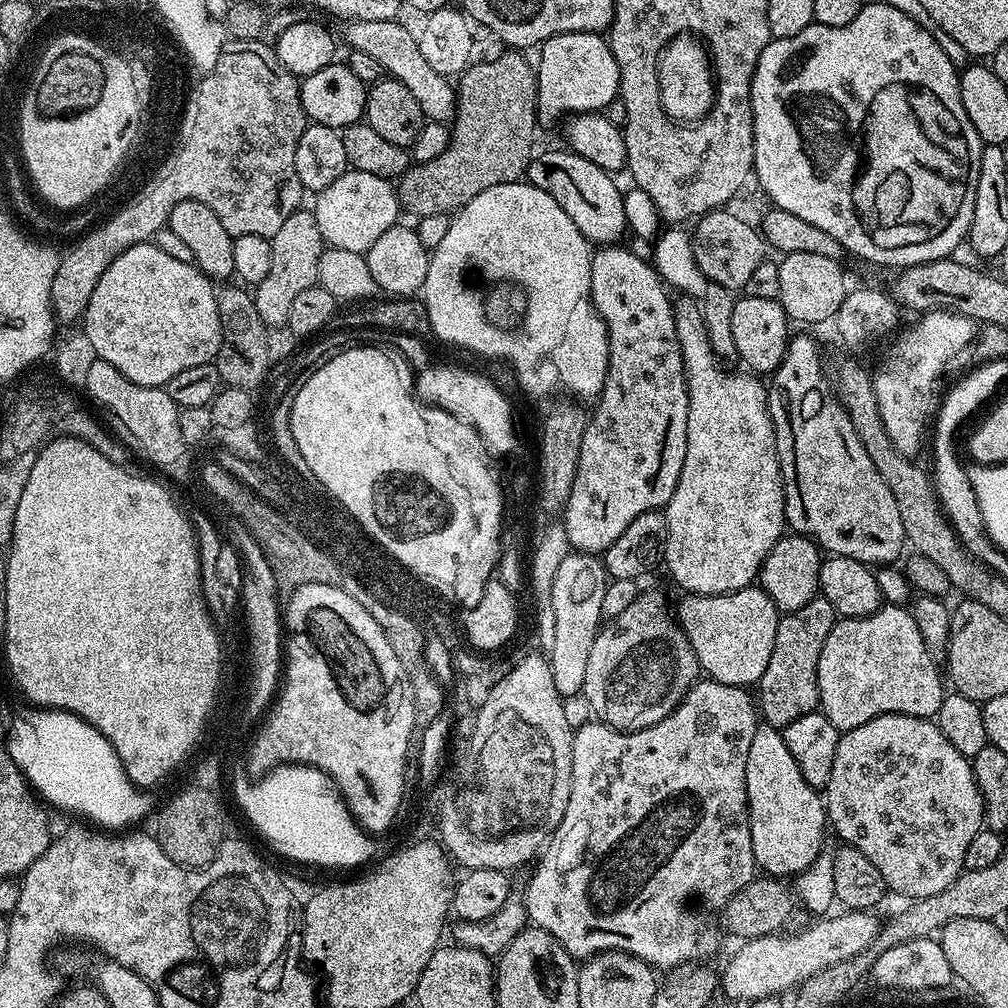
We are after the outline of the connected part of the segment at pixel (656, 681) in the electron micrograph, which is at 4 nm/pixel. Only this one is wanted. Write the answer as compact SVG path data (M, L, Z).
M648 590L641 591L630 606L618 614L614 623L611 625L612 633L607 636L607 631L602 630L594 638L594 646L590 646L590 659L586 662L586 678L584 679L583 696L586 698L591 708L591 715L595 717L601 724L609 724L611 728L616 728L619 732L637 732L646 726L654 726L654 722L662 722L662 718L669 716L676 707L682 702L684 695L689 692L692 685L696 683L698 677L701 675L702 669L698 658L694 654L694 650L690 646L690 642L686 638L686 634L680 629L679 623L674 615L673 609L668 608L668 604L656 592L648 592Z

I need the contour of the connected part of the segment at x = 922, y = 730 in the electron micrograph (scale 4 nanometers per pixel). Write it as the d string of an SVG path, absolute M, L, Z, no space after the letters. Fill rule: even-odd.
M880 715L871 719L870 722L863 723L862 726L855 727L854 730L843 733L838 742L838 750L834 750L834 767L830 769L830 782L828 787L823 789L822 799L826 805L826 820L832 828L841 836L843 843L850 848L857 848L870 862L874 862L878 874L882 874L885 889L897 892L900 896L908 896L909 901L917 901L930 898L931 895L938 894L946 890L965 871L964 859L966 849L970 847L970 841L974 839L974 834L978 834L985 827L984 823L984 803L982 794L978 790L978 782L972 773L972 761L967 756L958 754L954 750L954 745L946 734L937 727L935 721L927 717L910 715Z

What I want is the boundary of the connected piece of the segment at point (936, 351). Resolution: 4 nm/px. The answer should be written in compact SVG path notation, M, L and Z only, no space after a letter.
M929 310L893 342L884 361L871 373L877 412L890 442L901 455L912 458L920 448L924 436L924 423L929 423L928 403L936 388L936 379L948 363L955 361L960 353L976 338L977 321L969 316L947 310Z

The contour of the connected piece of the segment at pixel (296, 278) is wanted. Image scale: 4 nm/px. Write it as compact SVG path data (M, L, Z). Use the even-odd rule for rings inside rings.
M297 210L282 222L278 234L271 236L270 270L266 278L254 286L254 306L262 318L262 322L269 329L287 325L290 318L290 305L294 303L297 294L302 290L313 287L320 274L320 256L324 252L326 243L319 232L318 222L312 210Z

